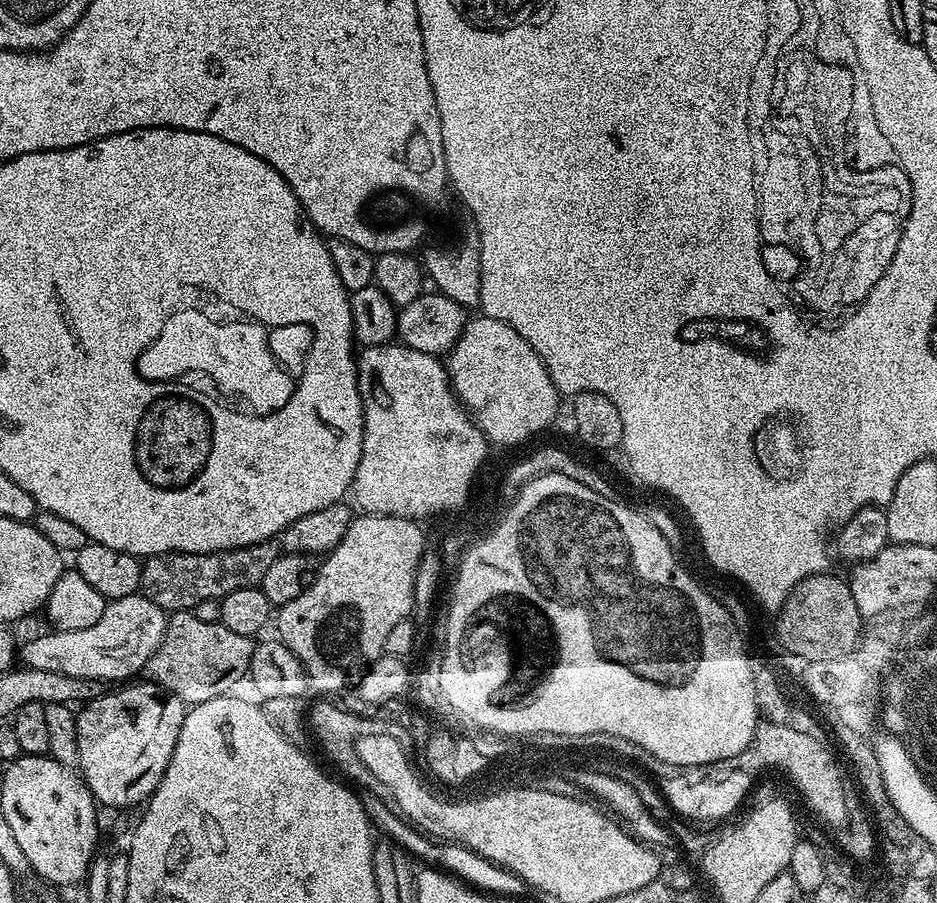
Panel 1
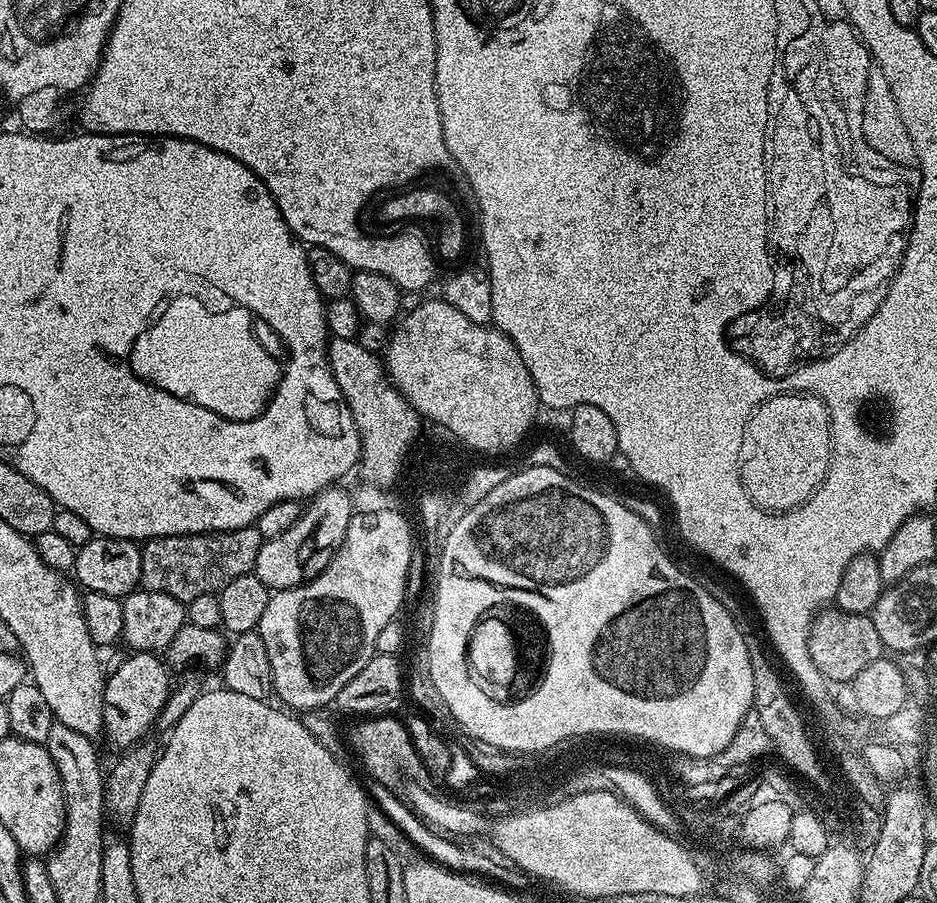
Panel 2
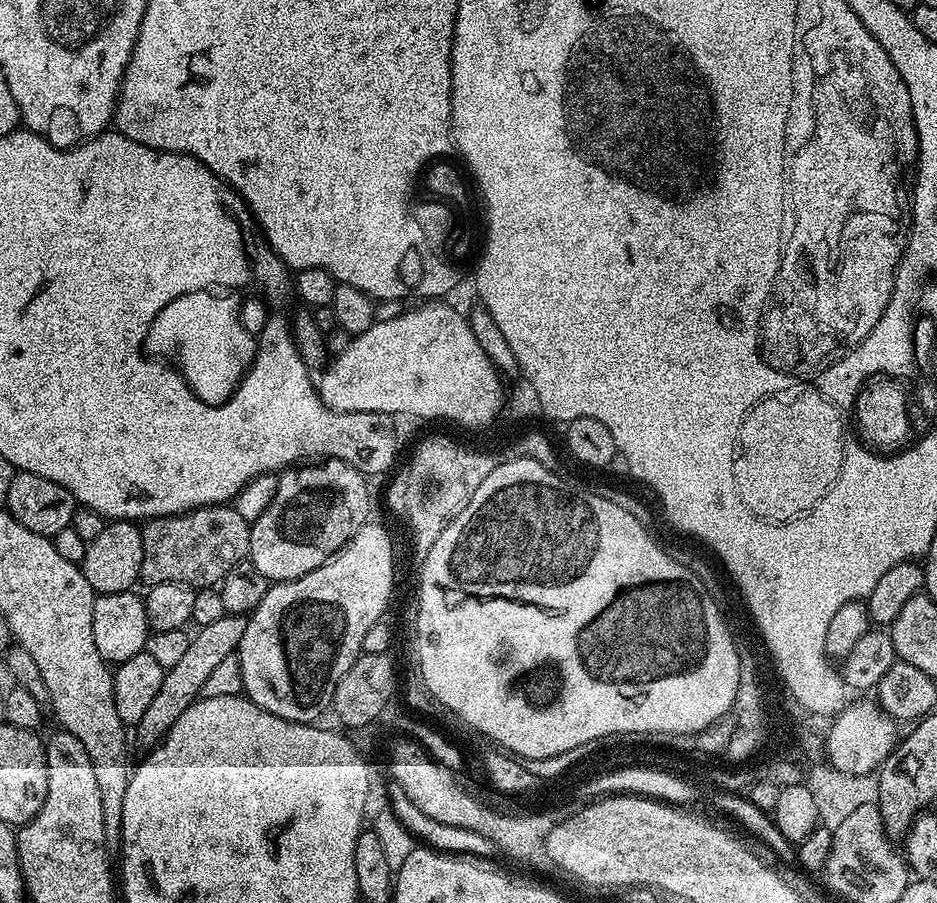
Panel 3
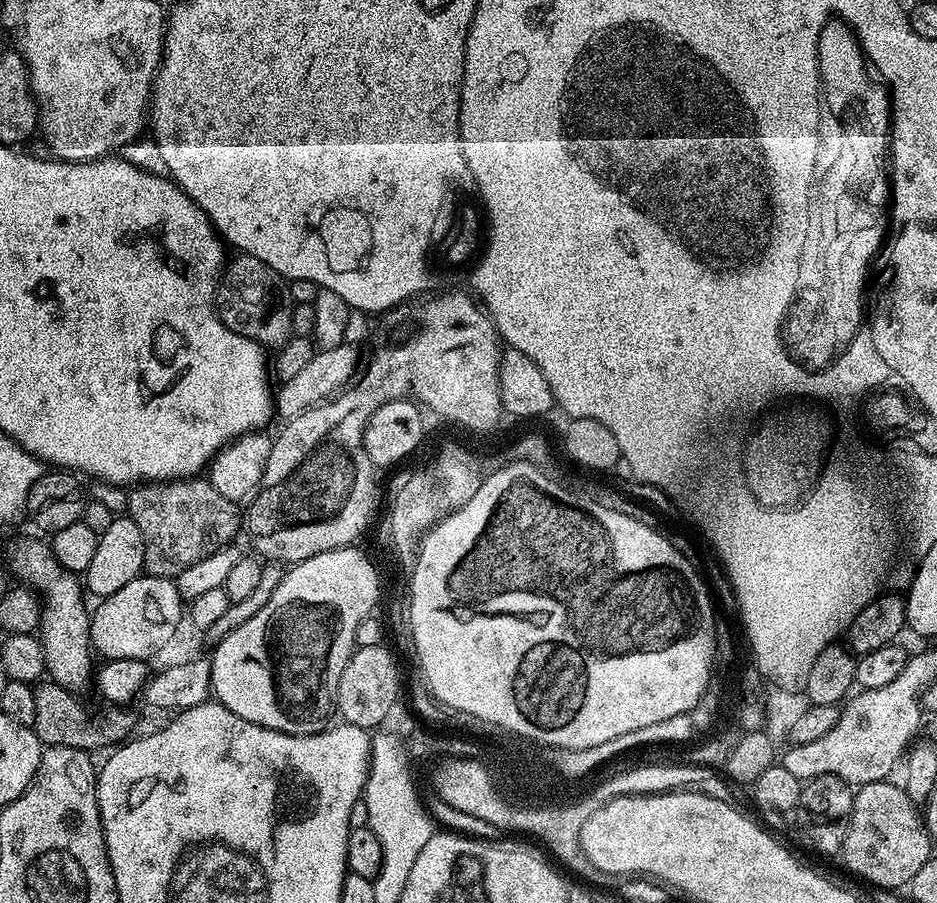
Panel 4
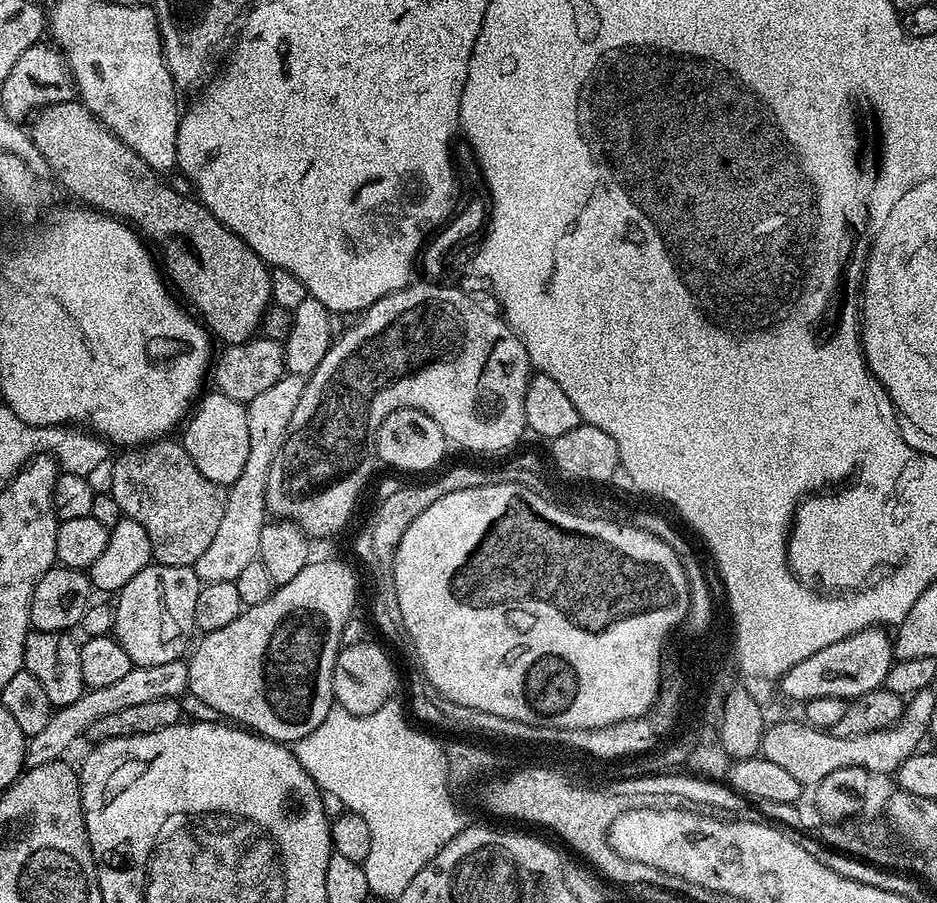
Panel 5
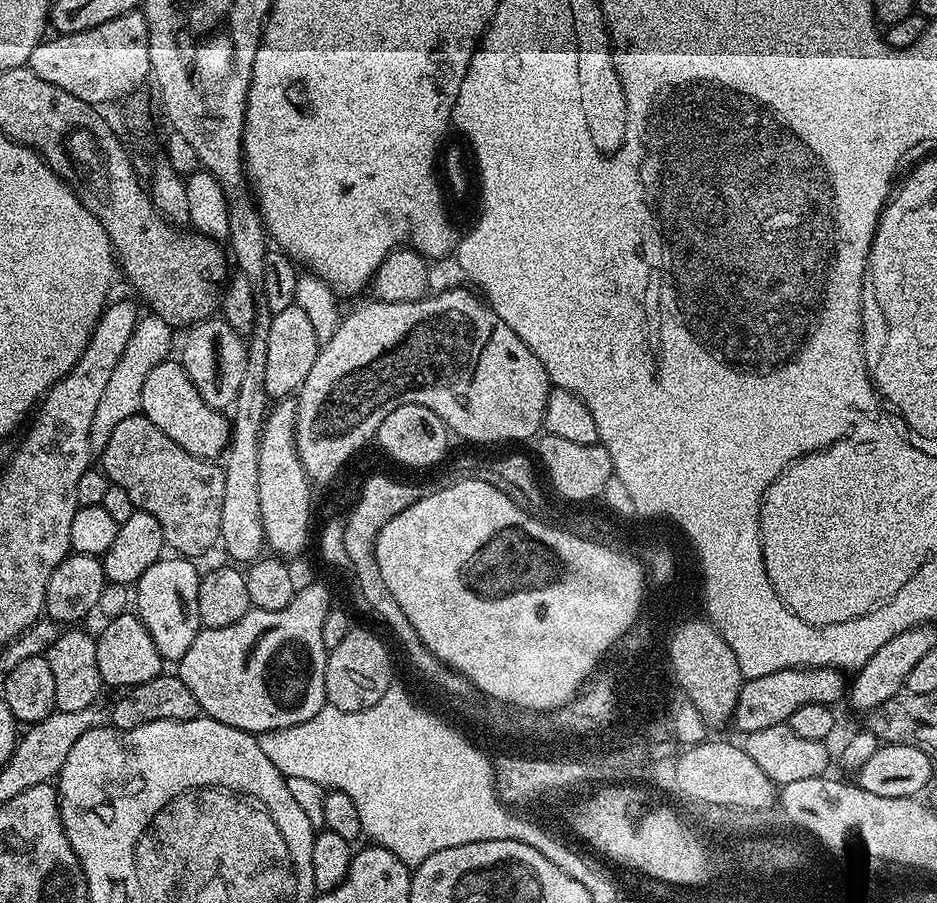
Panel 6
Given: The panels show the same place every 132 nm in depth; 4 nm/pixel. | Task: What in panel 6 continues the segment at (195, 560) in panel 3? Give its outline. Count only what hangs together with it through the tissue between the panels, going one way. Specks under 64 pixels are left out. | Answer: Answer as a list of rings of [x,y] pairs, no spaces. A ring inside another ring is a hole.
[[[137,414],[118,422],[114,426],[114,434],[110,434],[110,442],[102,450],[104,465],[102,471],[111,483],[122,486],[126,494],[130,494],[130,502],[134,502],[137,510],[146,514],[154,514],[158,518],[158,526],[162,526],[165,545],[172,548],[173,553],[184,558],[197,558],[217,546],[222,526],[223,499],[226,493],[226,472],[216,460],[203,460],[178,446],[154,422],[150,422],[143,414]]]

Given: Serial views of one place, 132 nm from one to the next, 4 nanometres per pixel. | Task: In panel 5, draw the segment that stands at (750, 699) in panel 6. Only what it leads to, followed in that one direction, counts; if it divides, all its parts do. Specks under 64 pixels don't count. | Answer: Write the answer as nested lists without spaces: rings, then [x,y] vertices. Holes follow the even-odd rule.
[[[880,626],[858,630],[842,638],[842,642],[830,642],[830,646],[822,646],[818,654],[802,658],[798,666],[790,666],[790,670],[786,670],[786,674],[780,677],[778,687],[781,694],[788,700],[800,700],[799,702],[807,702],[814,698],[849,701],[881,687],[894,663],[893,637],[884,632],[887,631]]]

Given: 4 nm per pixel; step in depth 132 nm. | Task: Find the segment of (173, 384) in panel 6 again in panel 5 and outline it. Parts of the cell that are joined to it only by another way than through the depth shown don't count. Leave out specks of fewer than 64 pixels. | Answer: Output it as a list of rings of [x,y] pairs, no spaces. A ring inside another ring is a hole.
[[[211,390],[205,391],[197,399],[186,423],[183,425],[182,443],[186,454],[210,478],[210,482],[221,486],[233,484],[246,466],[246,457],[250,454],[250,430],[246,426],[247,407],[234,401],[226,394]]]

